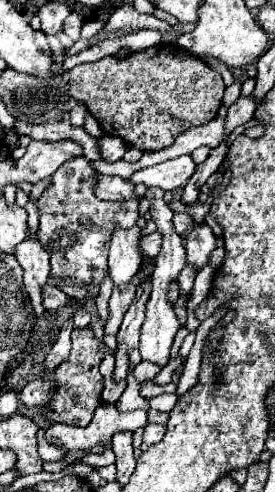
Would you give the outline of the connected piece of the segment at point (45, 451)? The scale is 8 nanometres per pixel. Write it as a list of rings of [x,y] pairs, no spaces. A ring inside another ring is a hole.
[[[40,427],[40,429],[38,429],[38,453],[40,453],[40,457],[42,457],[42,459],[46,459],[46,461],[62,459],[62,457],[64,457],[64,453],[62,453],[58,447],[54,447],[52,443],[48,443],[44,433],[46,433],[46,427]]]

